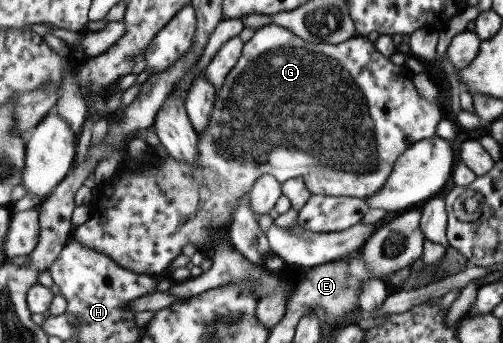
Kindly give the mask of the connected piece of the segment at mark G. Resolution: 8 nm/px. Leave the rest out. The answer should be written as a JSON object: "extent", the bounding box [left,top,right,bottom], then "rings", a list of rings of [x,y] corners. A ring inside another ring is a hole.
{"extent":[71,23,442,275],"rings":[[[268,23],[254,30],[251,39],[243,43],[235,66],[224,77],[223,85],[216,90],[210,122],[207,122],[203,132],[197,134],[197,160],[193,164],[183,164],[171,156],[163,158],[157,155],[149,163],[141,162],[141,160],[133,161],[135,168],[125,170],[119,178],[114,178],[111,182],[106,180],[96,186],[96,198],[95,200],[91,199],[88,204],[90,215],[85,222],[73,228],[71,237],[81,243],[81,246],[109,255],[109,258],[113,259],[120,267],[125,267],[137,274],[159,275],[166,274],[172,265],[172,260],[181,253],[183,245],[189,243],[195,245],[197,249],[211,248],[213,235],[219,231],[226,232],[227,225],[231,221],[231,211],[237,205],[237,199],[243,193],[249,192],[253,182],[263,174],[271,174],[280,184],[289,178],[300,177],[307,191],[325,196],[353,198],[373,196],[377,190],[381,189],[381,186],[385,185],[397,157],[413,143],[433,137],[435,126],[442,120],[436,104],[428,102],[417,94],[417,89],[412,82],[414,76],[414,73],[404,64],[395,66],[388,57],[377,52],[373,43],[364,36],[350,37],[338,44],[312,44],[298,38],[287,28]]]}

